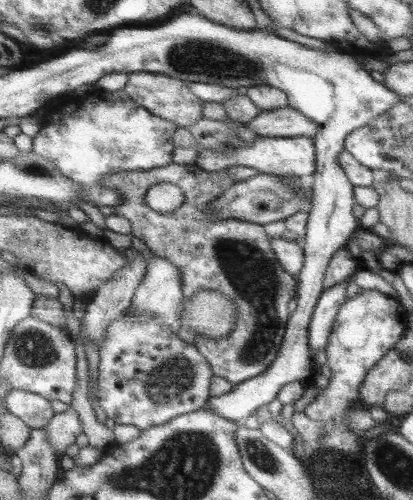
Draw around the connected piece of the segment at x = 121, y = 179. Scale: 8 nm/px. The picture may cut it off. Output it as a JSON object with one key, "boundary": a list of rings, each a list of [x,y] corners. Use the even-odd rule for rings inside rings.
{"boundary":[[[173,163],[161,169],[147,171],[121,171],[105,176],[103,185],[109,189],[115,189],[123,195],[121,204],[114,206],[112,213],[122,215],[133,224],[133,235],[142,240],[159,258],[171,260],[175,266],[181,268],[181,280],[185,297],[193,297],[195,293],[203,291],[217,291],[231,297],[237,303],[237,326],[229,336],[223,338],[207,338],[197,336],[196,346],[201,353],[212,363],[213,372],[217,376],[225,377],[234,385],[251,380],[252,377],[261,376],[276,361],[283,345],[289,319],[292,313],[289,302],[297,298],[299,281],[298,277],[289,273],[273,251],[273,238],[267,235],[265,225],[243,221],[241,219],[221,219],[215,215],[207,215],[205,210],[213,200],[217,199],[223,192],[227,192],[231,186],[237,184],[227,171],[207,171],[197,164],[177,165]],[[155,183],[175,183],[184,189],[186,195],[185,203],[173,213],[159,213],[156,210],[148,210],[146,205],[146,194]]]}

